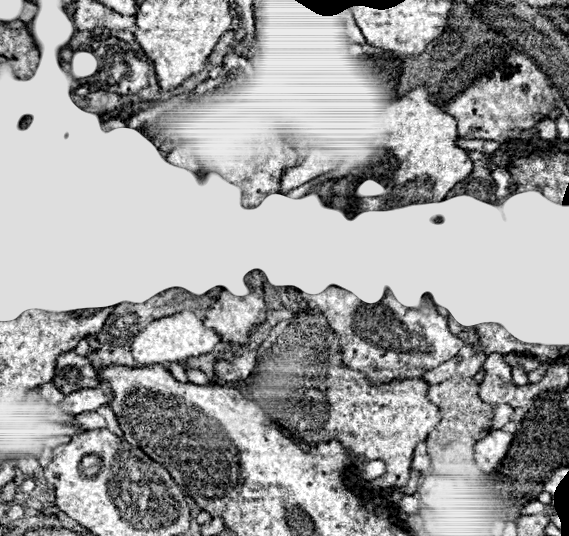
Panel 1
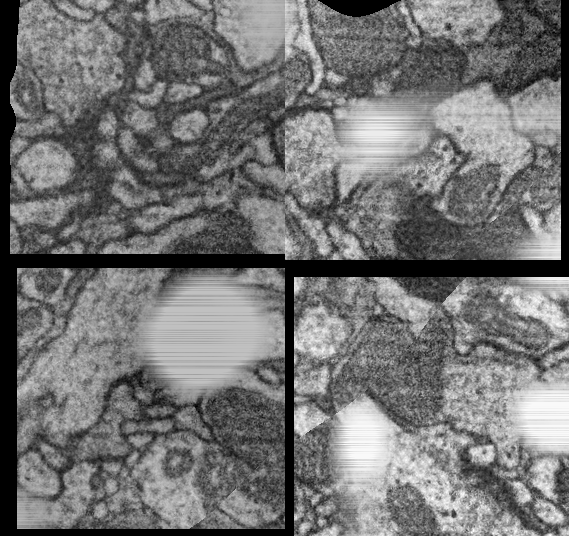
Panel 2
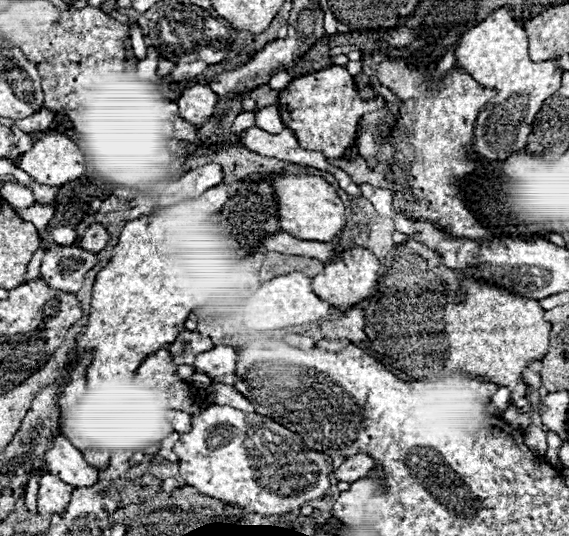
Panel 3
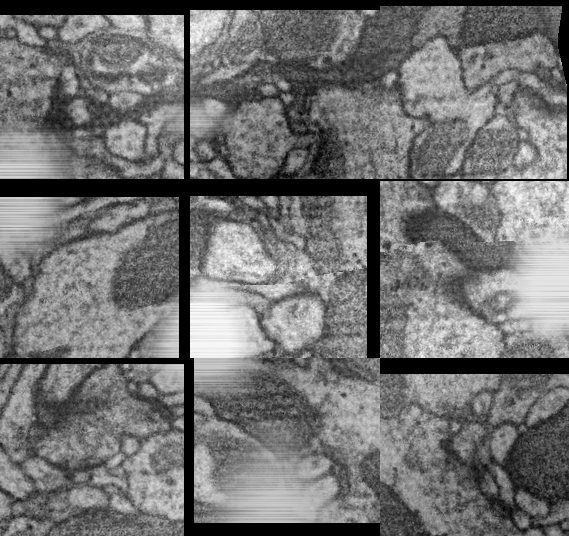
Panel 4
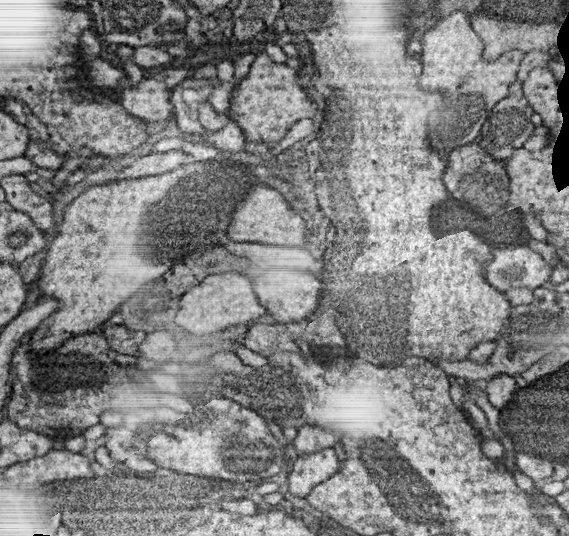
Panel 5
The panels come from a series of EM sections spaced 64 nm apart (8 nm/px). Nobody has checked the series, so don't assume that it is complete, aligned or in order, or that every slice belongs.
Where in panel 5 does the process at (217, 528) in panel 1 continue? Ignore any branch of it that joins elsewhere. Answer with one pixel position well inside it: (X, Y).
(311, 439)

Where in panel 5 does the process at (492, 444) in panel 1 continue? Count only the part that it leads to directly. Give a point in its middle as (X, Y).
(564, 354)

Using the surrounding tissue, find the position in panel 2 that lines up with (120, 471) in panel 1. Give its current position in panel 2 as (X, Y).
(205, 469)

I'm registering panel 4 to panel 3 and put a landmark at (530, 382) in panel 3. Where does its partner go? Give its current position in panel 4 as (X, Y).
(482, 422)

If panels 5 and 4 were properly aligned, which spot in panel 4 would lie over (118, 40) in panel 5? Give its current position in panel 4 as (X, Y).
(98, 82)

